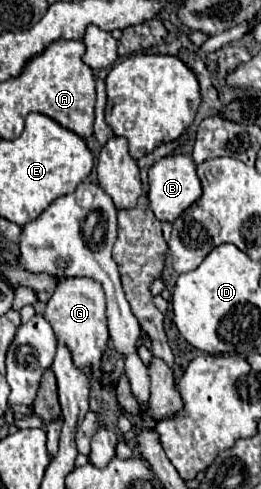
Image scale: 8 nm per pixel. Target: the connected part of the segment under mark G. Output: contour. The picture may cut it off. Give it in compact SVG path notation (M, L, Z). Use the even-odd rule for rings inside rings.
M63 277L47 301L45 319L51 323L57 339L67 343L77 367L85 369L101 359L109 341L109 329L105 315L105 291L99 281L87 277Z

